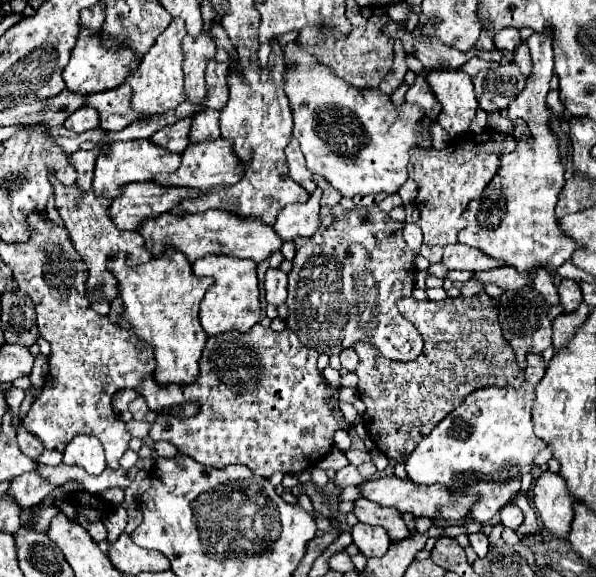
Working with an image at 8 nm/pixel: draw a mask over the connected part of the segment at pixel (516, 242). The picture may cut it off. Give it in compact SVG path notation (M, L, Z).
M537 32L525 42L531 50L533 72L525 90L509 104L509 118L515 122L519 116L529 124L533 144L527 144L525 138L521 138L515 152L501 156L497 174L485 186L481 198L465 210L467 226L459 232L459 242L513 266L519 274L531 274L537 268L545 268L551 276L555 276L557 268L567 262L579 246L575 240L569 240L563 232L559 232L555 218L555 202L563 186L565 170L559 162L557 138L547 128L549 110L545 96L553 78L553 32Z

